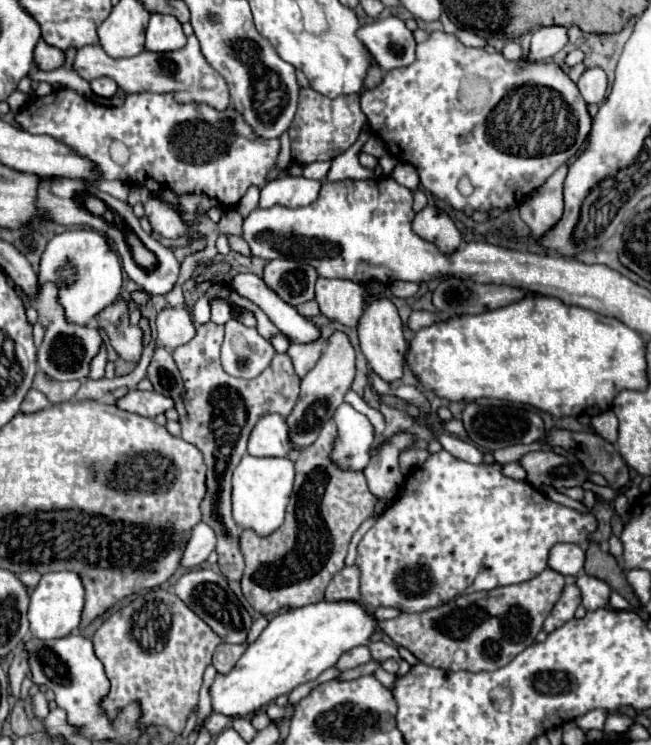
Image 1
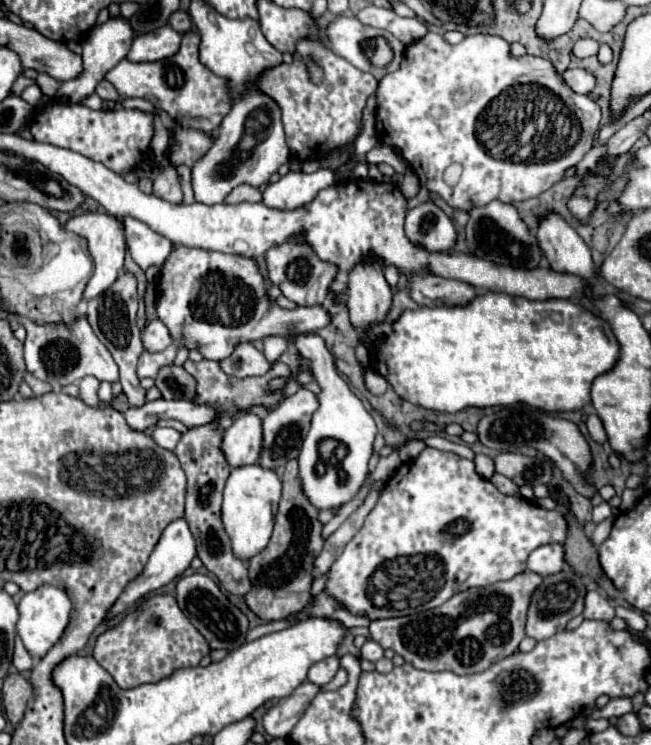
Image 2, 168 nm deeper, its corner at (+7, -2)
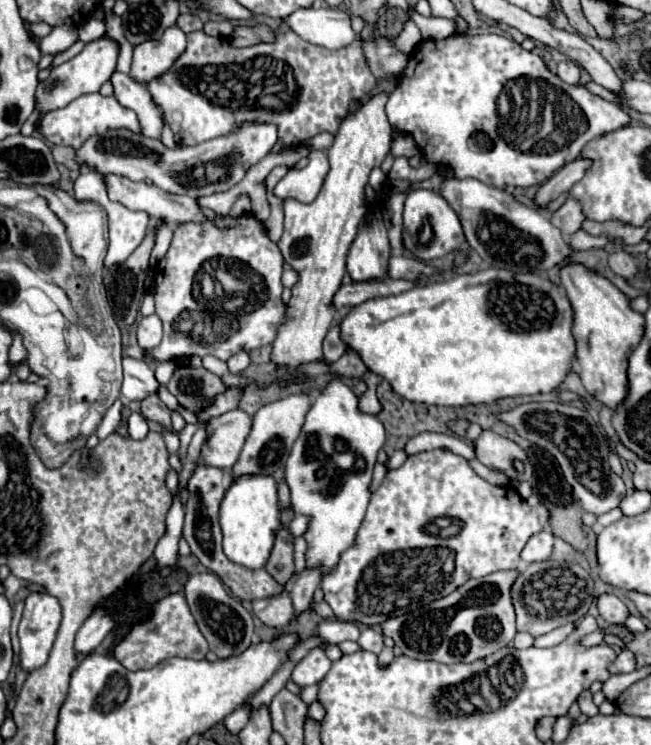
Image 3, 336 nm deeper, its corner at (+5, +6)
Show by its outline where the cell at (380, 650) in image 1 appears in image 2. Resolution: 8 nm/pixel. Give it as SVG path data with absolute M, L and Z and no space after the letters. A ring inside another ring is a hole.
M367 639L365 645L361 647L361 657L369 659L369 661L379 661L383 657L383 647L379 643L375 643L373 639Z

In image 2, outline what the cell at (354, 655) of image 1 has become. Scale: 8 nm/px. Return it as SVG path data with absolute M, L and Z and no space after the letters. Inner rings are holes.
M327 657L319 663L315 663L309 673L307 673L307 681L315 683L315 685L325 685L333 679L333 675L339 669L339 657Z

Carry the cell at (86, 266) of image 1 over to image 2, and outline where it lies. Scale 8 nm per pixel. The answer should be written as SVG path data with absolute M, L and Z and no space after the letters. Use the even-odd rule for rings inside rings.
M83 211L79 215L73 215L65 223L65 229L73 231L73 233L77 233L77 235L81 235L89 241L89 251L91 251L93 261L95 261L95 273L93 273L91 281L87 283L87 289L85 289L85 295L83 295L89 301L89 299L101 295L105 289L109 289L115 283L115 279L119 277L119 271L123 271L123 259L125 259L125 251L127 251L123 221L115 215L109 215L109 213Z

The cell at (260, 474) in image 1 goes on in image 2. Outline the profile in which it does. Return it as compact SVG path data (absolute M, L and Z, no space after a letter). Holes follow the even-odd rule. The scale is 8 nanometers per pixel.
M245 465L231 471L223 491L221 519L225 533L231 539L233 555L237 555L237 559L251 559L253 555L261 553L267 547L275 523L273 503L279 503L279 499L281 499L281 479L277 477L275 471L263 469L259 465Z

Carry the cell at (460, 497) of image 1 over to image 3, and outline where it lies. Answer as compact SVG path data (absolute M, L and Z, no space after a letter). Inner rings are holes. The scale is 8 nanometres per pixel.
M447 449L411 455L401 467L387 471L379 489L371 495L355 543L341 553L337 567L323 575L321 589L325 601L337 619L379 625L389 617L405 615L453 593L473 577L519 567L519 555L525 543L545 529L549 519L549 511L543 503L529 505L513 485L491 485L471 469L467 459Z

